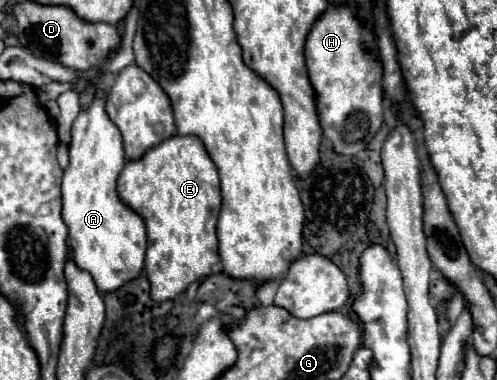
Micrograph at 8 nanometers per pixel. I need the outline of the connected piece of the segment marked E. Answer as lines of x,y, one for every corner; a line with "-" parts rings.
171,135
143,157
127,161
117,179
117,191
123,203
135,209
147,223
145,275
155,301
175,299
193,281
211,275
211,269
219,263
215,225
221,193
217,167
199,137

